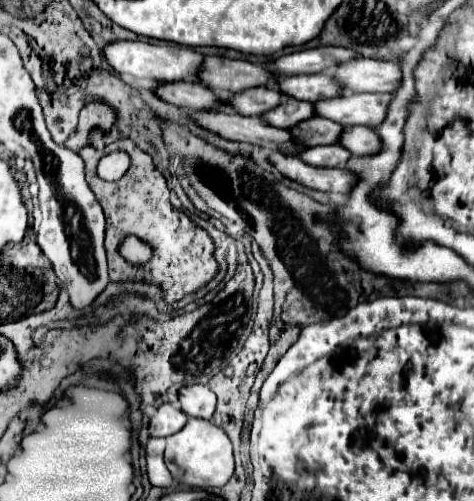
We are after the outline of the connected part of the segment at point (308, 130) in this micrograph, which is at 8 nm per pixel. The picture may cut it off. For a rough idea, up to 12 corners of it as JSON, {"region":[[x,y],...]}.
{"region":[[316,116],[292,128],[296,144],[338,144],[342,124]]}

